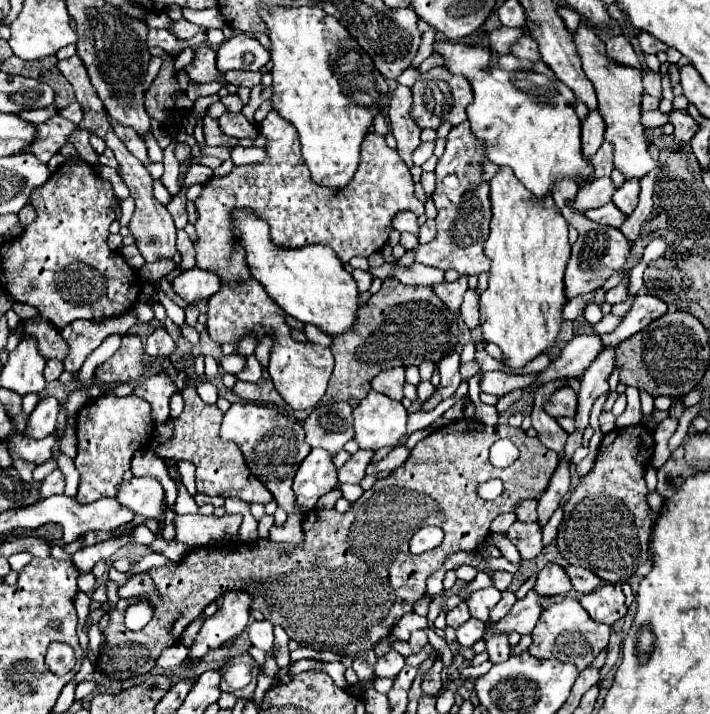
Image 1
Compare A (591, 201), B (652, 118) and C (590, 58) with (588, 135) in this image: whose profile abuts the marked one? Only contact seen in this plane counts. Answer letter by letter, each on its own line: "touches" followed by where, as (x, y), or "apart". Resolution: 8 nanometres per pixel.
A: apart
B: apart
C: touches (604, 122)

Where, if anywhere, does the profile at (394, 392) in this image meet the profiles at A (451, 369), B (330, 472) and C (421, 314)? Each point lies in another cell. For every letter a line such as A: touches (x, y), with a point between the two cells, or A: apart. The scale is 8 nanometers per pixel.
A: apart
B: apart
C: touches (383, 371)

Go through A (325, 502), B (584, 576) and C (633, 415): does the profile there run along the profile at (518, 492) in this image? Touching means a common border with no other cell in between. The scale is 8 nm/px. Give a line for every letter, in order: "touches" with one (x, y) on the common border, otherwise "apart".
A: touches (324, 509)
B: apart
C: apart

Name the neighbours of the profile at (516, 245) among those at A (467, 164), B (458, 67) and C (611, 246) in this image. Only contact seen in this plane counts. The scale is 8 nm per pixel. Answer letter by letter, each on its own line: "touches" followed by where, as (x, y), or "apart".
A: touches (489, 227)
B: touches (524, 184)
C: touches (564, 273)

